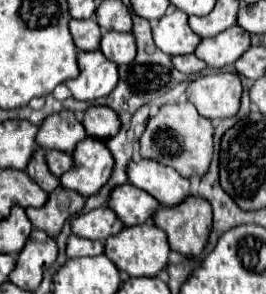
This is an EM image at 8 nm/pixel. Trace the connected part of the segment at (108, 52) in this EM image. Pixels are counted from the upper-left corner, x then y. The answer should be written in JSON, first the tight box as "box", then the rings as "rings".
{"box":[100,32,136,64],"rings":[[[104,32],[102,40],[100,40],[100,50],[108,60],[112,60],[116,64],[128,64],[130,60],[134,60],[136,42],[130,32],[128,34]]]}

